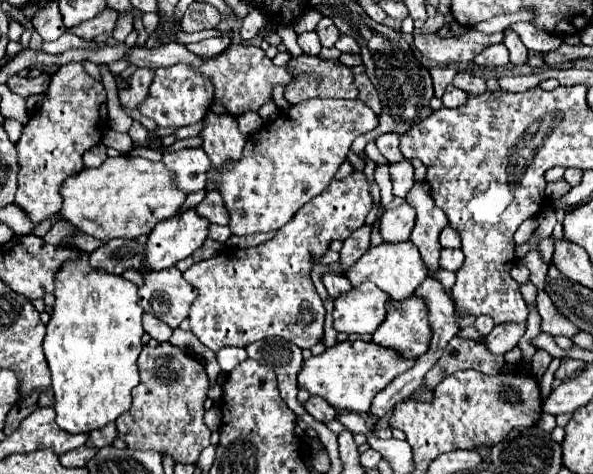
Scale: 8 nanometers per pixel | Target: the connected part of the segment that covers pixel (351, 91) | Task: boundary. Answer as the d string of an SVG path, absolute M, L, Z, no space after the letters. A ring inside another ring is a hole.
M299 55L289 61L295 81L285 89L285 101L295 105L309 97L341 97L359 99L353 73L341 61L325 61L321 57Z

